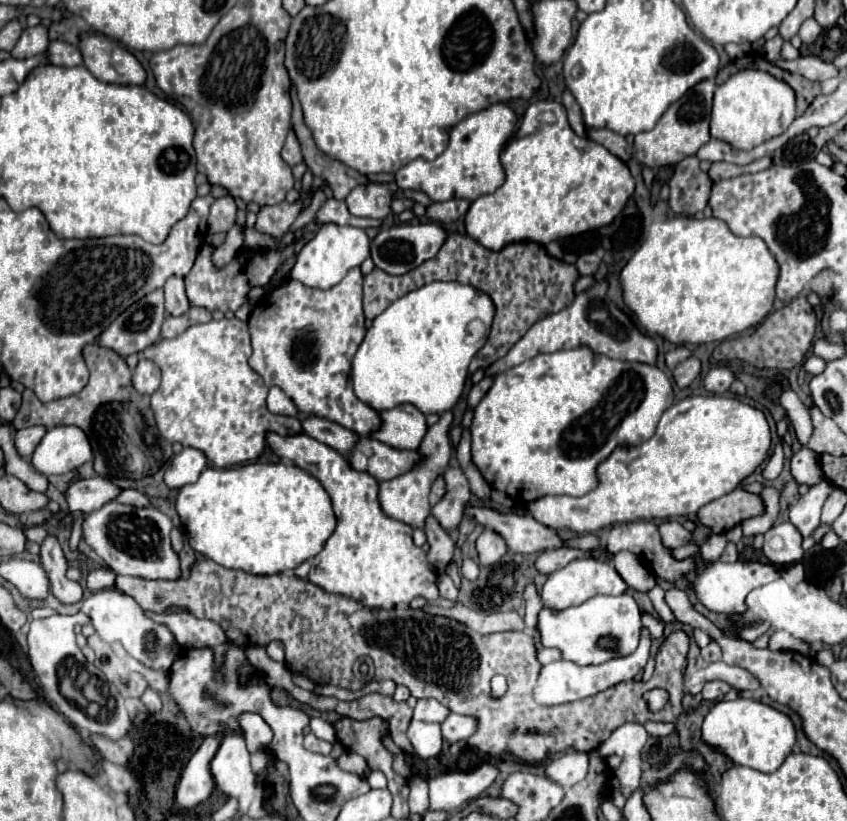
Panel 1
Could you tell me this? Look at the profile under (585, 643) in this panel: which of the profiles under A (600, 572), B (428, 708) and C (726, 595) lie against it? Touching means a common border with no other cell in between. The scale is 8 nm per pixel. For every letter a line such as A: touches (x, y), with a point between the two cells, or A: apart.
A: touches (585, 600)
B: apart
C: apart

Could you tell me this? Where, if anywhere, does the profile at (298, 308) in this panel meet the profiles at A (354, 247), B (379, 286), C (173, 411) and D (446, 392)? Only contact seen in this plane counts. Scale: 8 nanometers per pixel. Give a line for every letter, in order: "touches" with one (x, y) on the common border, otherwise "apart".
A: touches (326, 288)
B: touches (361, 301)
C: touches (251, 351)
D: touches (351, 377)

